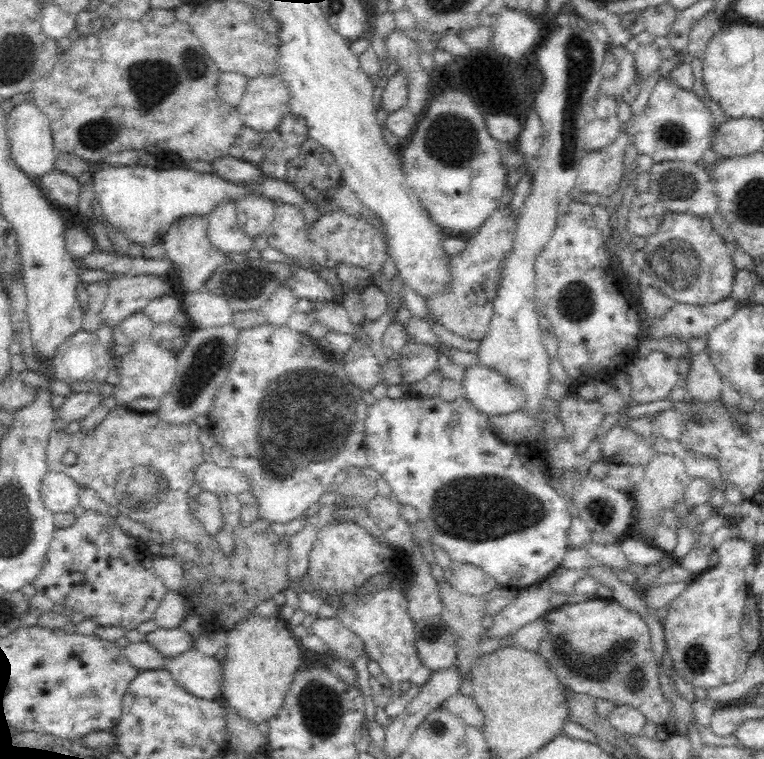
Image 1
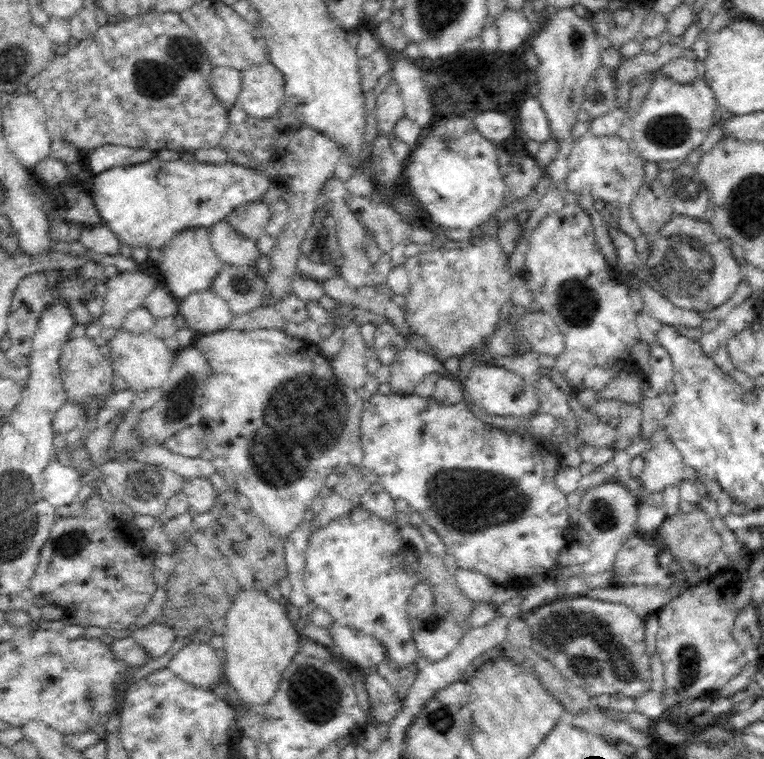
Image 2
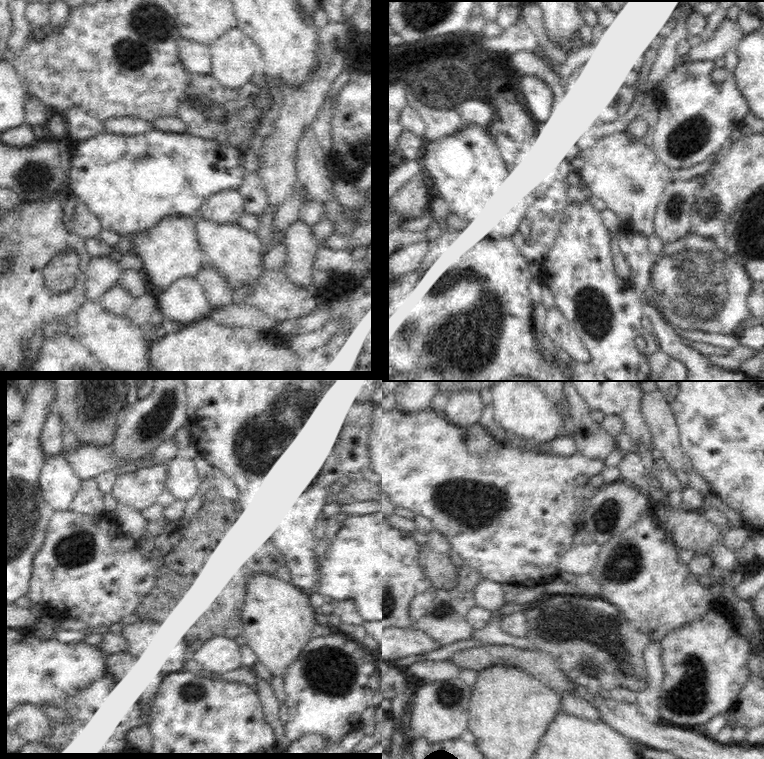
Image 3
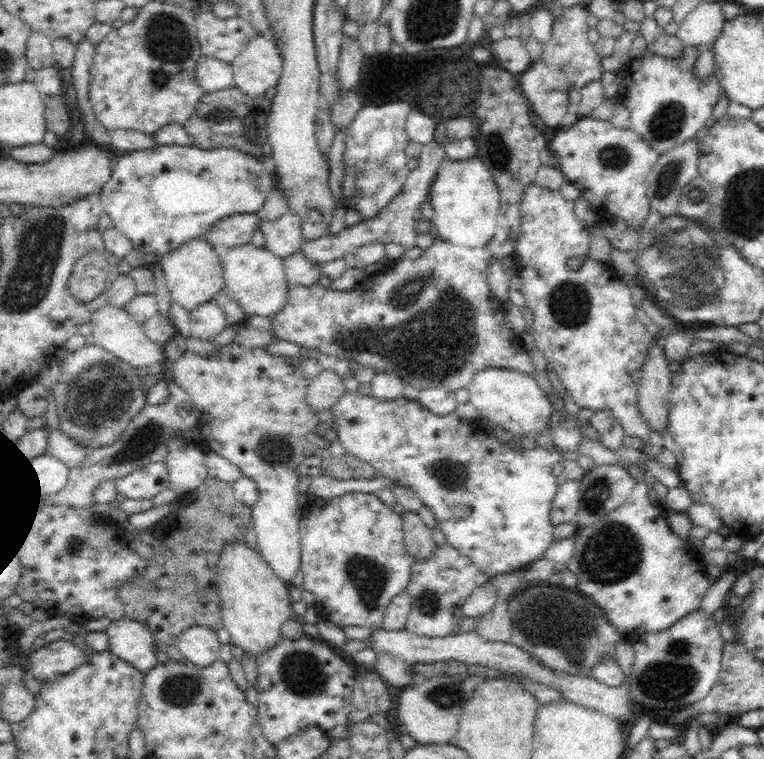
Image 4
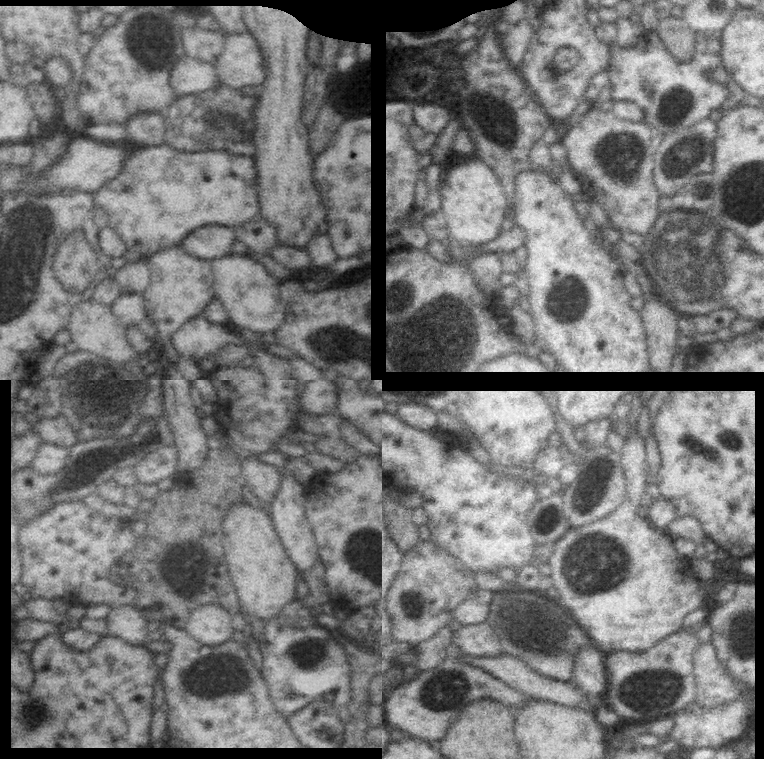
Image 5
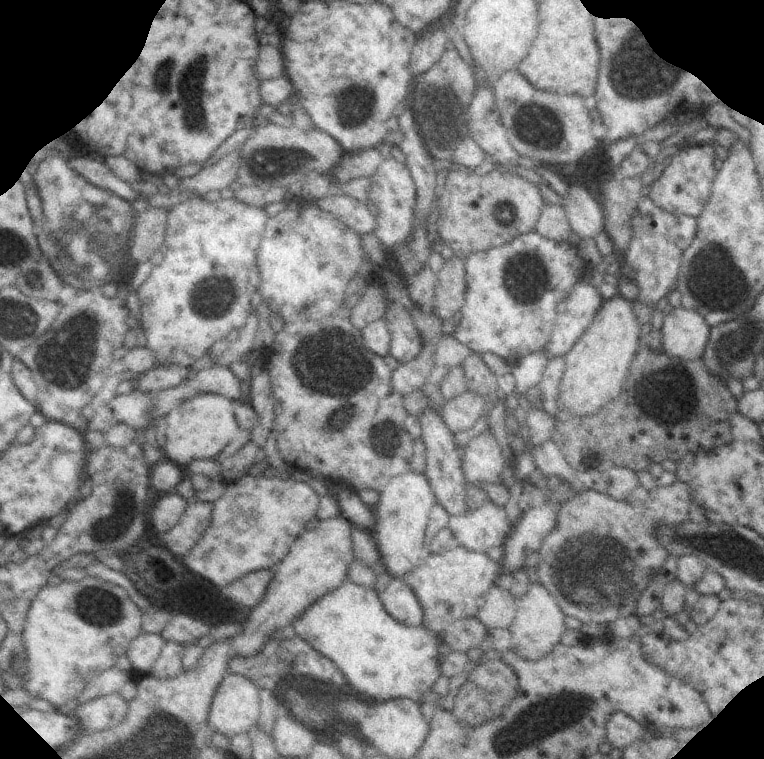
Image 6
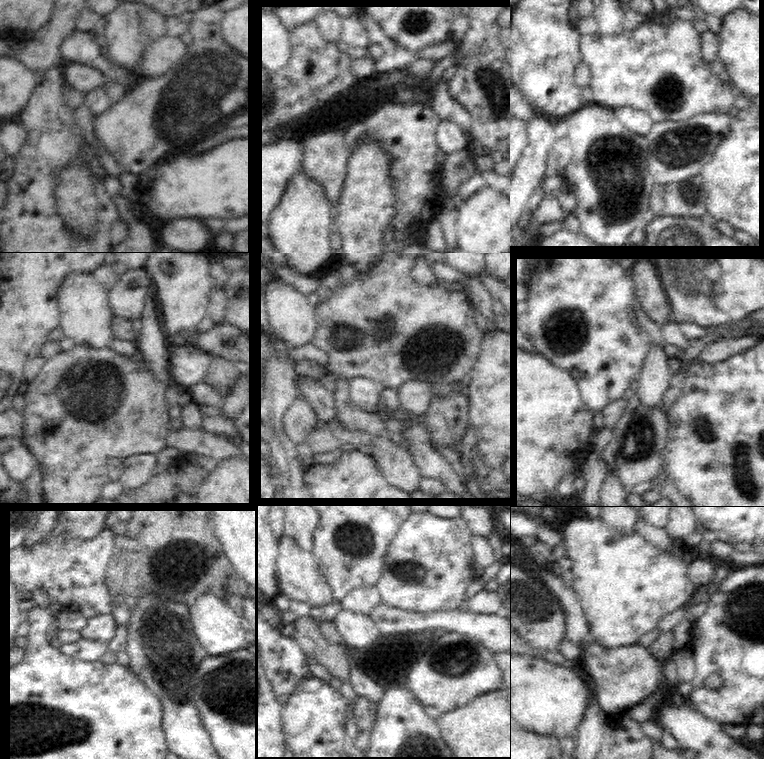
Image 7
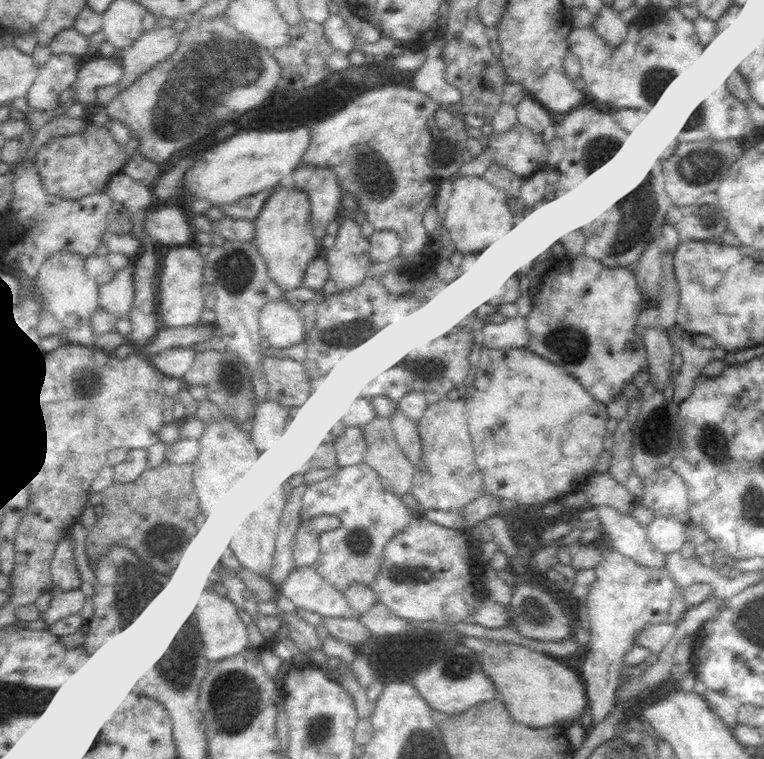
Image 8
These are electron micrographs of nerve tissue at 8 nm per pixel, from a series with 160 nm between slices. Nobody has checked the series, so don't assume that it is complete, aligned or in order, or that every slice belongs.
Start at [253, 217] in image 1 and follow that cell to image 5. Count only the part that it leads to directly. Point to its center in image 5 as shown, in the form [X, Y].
[210, 242]

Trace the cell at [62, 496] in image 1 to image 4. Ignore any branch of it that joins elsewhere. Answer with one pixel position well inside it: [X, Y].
[49, 474]

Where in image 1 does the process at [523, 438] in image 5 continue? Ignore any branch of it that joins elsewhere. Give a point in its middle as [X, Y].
[494, 396]

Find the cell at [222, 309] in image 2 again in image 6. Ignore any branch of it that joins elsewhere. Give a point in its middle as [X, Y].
[479, 529]

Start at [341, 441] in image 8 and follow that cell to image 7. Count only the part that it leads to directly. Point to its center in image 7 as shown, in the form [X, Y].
[349, 416]

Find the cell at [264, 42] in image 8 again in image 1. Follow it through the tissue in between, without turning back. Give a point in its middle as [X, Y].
[265, 106]

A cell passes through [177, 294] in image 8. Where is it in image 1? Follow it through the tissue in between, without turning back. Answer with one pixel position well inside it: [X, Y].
[188, 246]

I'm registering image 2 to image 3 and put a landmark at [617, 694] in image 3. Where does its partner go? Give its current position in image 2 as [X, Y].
[607, 688]

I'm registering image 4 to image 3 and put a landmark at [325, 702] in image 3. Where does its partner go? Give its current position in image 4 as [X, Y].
[303, 717]

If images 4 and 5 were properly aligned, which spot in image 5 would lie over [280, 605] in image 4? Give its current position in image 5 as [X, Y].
[290, 593]

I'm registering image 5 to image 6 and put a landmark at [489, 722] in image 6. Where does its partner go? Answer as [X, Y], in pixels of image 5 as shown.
[50, 222]

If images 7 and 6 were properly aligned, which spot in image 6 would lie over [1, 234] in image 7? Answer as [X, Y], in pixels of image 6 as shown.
[540, 748]

